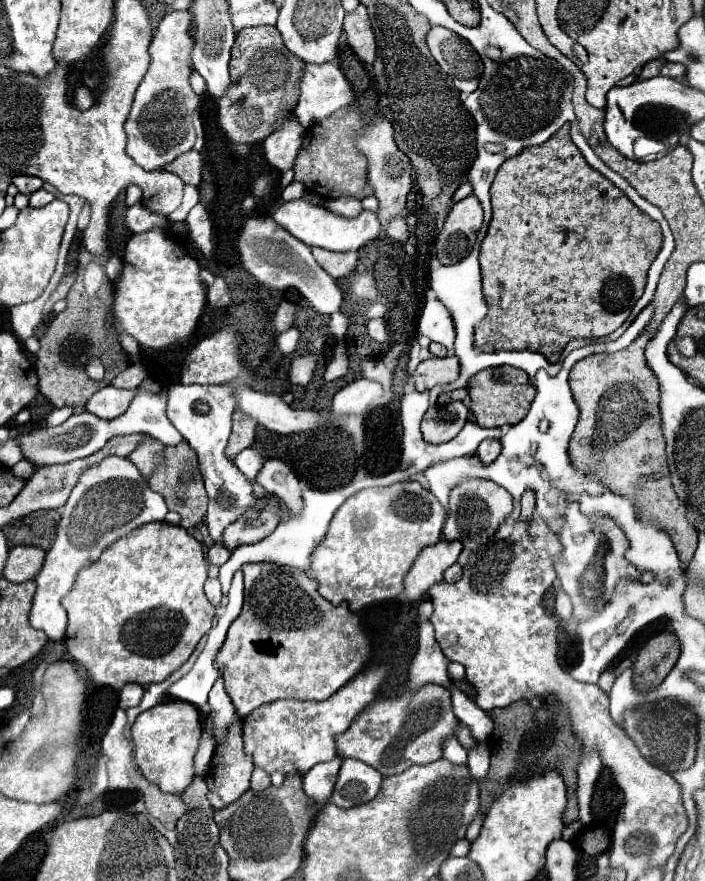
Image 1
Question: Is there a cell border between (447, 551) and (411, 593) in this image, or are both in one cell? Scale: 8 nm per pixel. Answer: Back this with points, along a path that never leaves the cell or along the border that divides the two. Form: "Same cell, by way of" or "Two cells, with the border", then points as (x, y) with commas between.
Same cell, by way of (430, 573)

